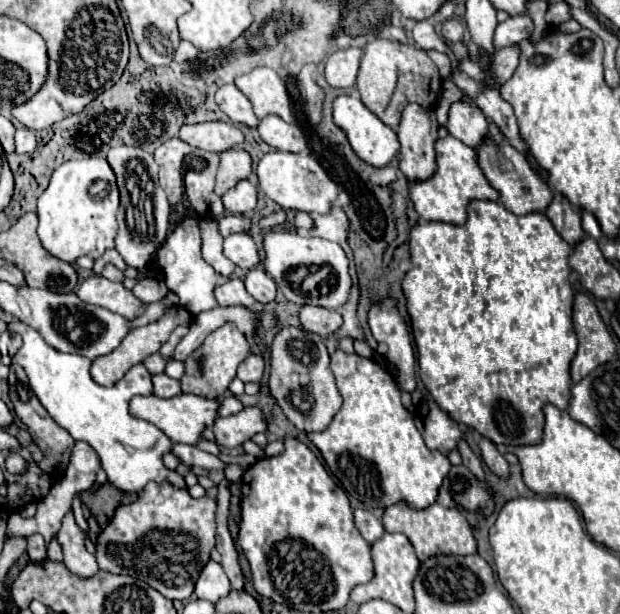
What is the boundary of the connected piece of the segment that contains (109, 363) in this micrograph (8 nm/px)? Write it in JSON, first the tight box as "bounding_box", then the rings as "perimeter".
{"bounding_box":[92,308,180,386],"perimeter":[[[170,308],[170,310],[164,312],[164,316],[162,316],[160,320],[150,322],[150,324],[146,324],[146,326],[142,326],[142,328],[130,330],[128,336],[122,340],[122,344],[120,344],[114,352],[110,352],[110,354],[106,354],[106,356],[100,356],[100,358],[96,358],[96,360],[92,362],[92,378],[94,378],[94,382],[100,384],[100,386],[114,386],[118,380],[122,380],[122,376],[124,376],[132,366],[144,362],[150,354],[158,352],[160,346],[168,340],[170,332],[172,332],[176,326],[180,326],[178,308]]]}

